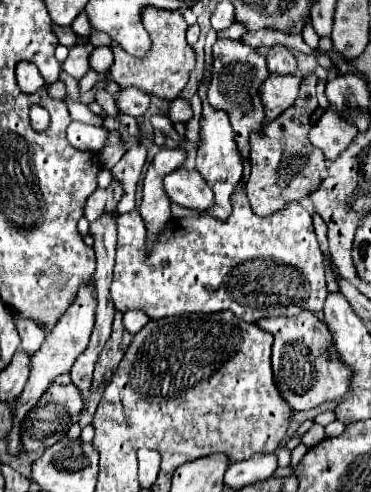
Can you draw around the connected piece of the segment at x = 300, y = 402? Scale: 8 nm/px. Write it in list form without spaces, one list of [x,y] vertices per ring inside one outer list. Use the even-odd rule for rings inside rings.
[[[300,312],[298,318],[266,318],[260,320],[260,330],[274,336],[272,372],[280,396],[294,412],[312,410],[324,402],[344,398],[348,392],[350,370],[336,362],[330,352],[332,336],[324,322],[312,312]]]

